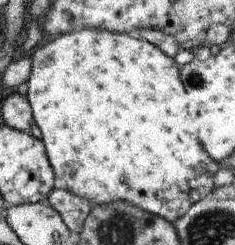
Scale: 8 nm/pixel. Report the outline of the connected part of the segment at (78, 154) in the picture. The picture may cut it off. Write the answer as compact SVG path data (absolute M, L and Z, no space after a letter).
M81 29L73 33L64 33L55 37L49 43L43 43L35 48L31 55L31 77L27 81L27 101L31 105L35 123L42 133L43 145L47 151L54 177L63 179L67 189L87 198L94 206L126 201L143 211L148 211L174 224L194 203L205 199L215 188L215 173L219 171L219 162L215 161L203 147L201 147L201 125L197 115L189 107L186 89L180 81L180 65L174 58L165 55L159 47L149 41L127 33L112 32L106 29Z

